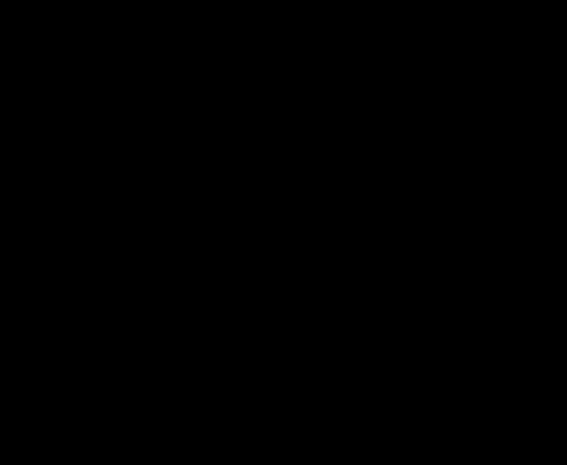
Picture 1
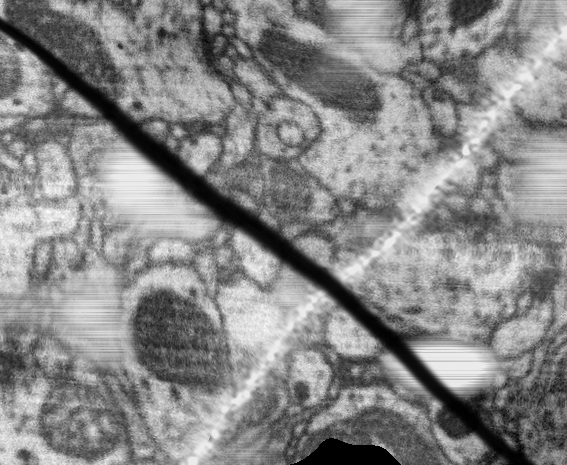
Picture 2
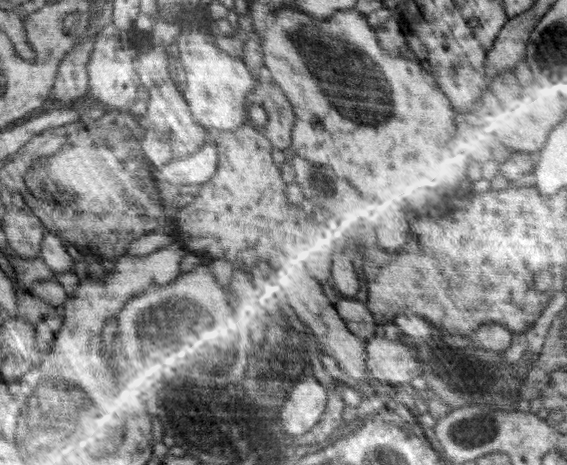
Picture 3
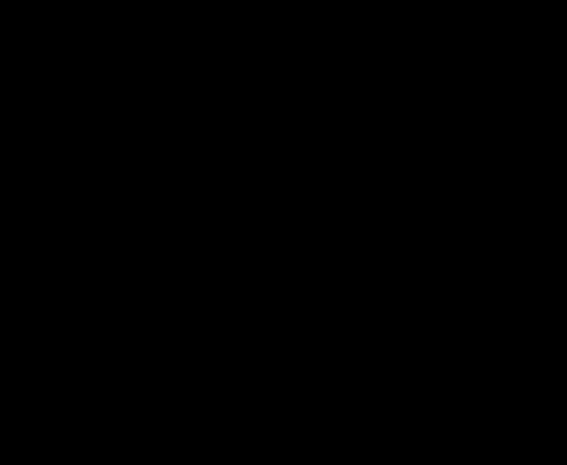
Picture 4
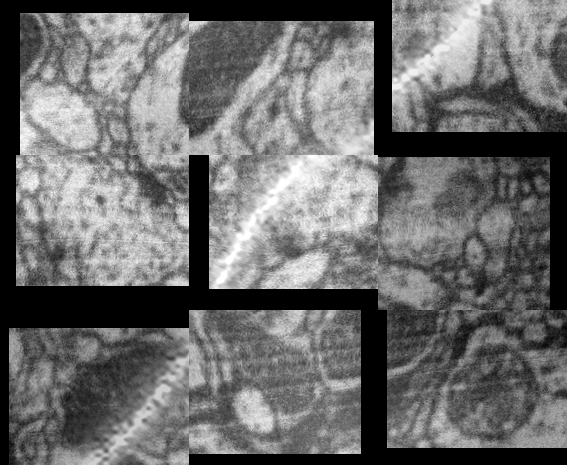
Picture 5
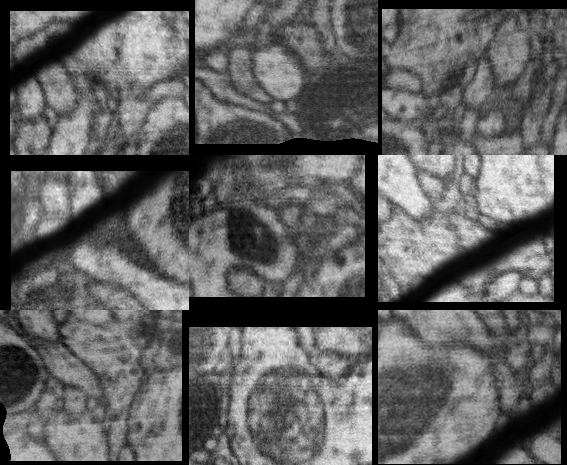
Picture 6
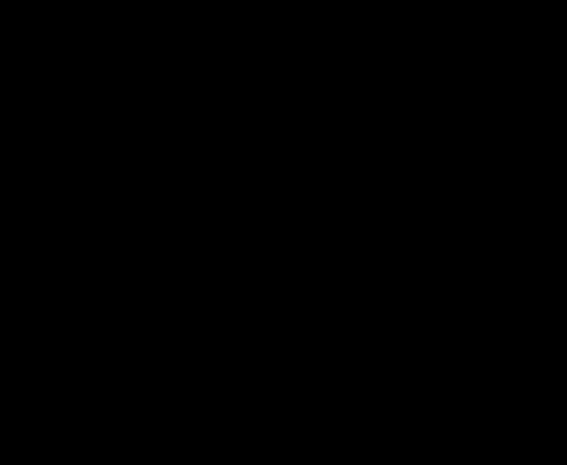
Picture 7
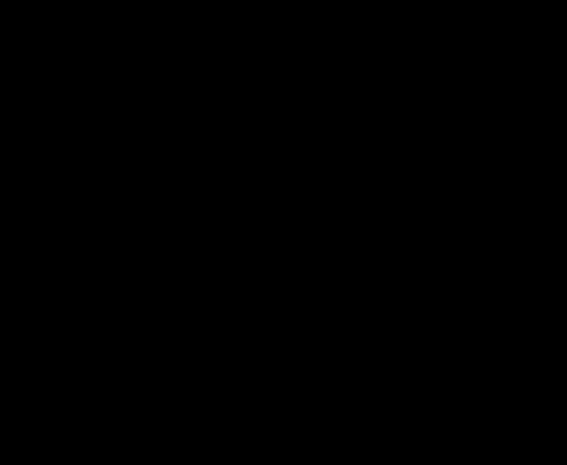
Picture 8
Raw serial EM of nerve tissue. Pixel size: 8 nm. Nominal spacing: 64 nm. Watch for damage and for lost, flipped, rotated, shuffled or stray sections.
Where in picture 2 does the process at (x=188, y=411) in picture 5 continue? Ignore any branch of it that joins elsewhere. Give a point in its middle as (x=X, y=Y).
(x=350, y=335)

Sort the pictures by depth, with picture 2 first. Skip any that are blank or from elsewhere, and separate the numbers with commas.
2, 5, 3, 6

